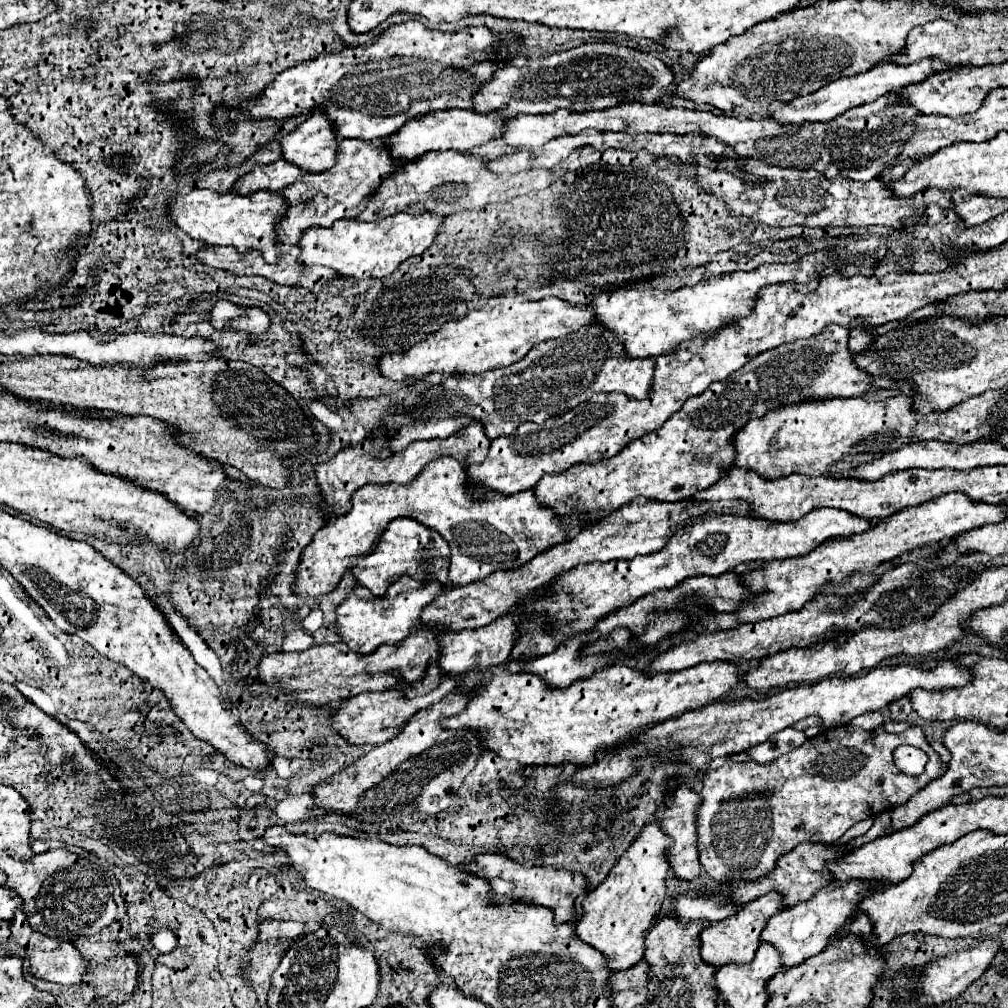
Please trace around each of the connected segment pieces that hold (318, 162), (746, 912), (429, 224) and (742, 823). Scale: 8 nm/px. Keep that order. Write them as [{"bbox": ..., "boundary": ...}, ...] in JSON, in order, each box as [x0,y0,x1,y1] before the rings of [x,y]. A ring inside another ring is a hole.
[{"bbox":[281,111,337,173],"boundary":[[[315,111],[291,135],[281,139],[283,157],[311,173],[319,173],[335,165],[337,145],[335,125],[327,119],[327,115],[323,115],[323,111]]]},{"bbox":[701,893,783,967],"boundary":[[[767,893],[763,897],[757,897],[755,901],[747,903],[739,913],[735,913],[729,919],[723,919],[719,923],[713,923],[711,927],[701,931],[701,955],[703,961],[723,967],[723,965],[743,965],[751,963],[755,957],[755,951],[759,947],[759,937],[763,927],[767,925],[767,919],[771,915],[777,915],[783,909],[783,897],[779,893]]]},{"bbox":[299,213,443,279],"boundary":[[[395,213],[383,221],[359,221],[359,219],[339,219],[331,227],[311,227],[303,233],[299,247],[299,261],[303,265],[323,265],[335,269],[339,275],[349,275],[355,279],[367,277],[389,277],[405,259],[421,255],[429,249],[437,235],[443,231],[443,217],[433,213],[409,215]]]},{"bbox":[699,725,947,883],"boundary":[[[839,725],[835,729],[825,729],[821,731],[817,737],[813,739],[807,739],[807,743],[803,743],[803,747],[797,747],[795,751],[789,751],[785,755],[781,755],[779,759],[775,759],[773,763],[769,765],[759,765],[759,763],[753,763],[753,761],[743,761],[743,763],[737,763],[737,761],[731,761],[731,757],[725,757],[723,765],[719,769],[711,769],[707,771],[705,779],[703,779],[703,791],[701,791],[701,807],[699,807],[699,861],[705,869],[705,873],[715,879],[717,883],[731,883],[731,881],[759,881],[761,877],[765,877],[767,873],[773,871],[775,867],[775,861],[785,855],[787,851],[791,851],[793,847],[797,847],[799,843],[805,843],[805,841],[817,841],[817,843],[835,843],[847,829],[851,829],[857,821],[861,819],[867,819],[867,817],[875,817],[883,811],[889,811],[897,805],[903,805],[907,803],[919,789],[923,789],[927,783],[931,783],[933,779],[937,779],[939,775],[943,775],[947,771],[947,767],[941,763],[939,755],[931,749],[931,745],[925,741],[925,735],[919,727],[911,727],[899,735],[891,735],[891,733],[883,733],[883,735],[877,735],[875,731],[865,731],[861,727],[855,727],[855,725]],[[897,745],[913,745],[913,747],[919,747],[923,749],[927,755],[929,755],[929,761],[925,765],[925,771],[919,775],[919,777],[909,777],[909,775],[903,775],[895,763],[893,763],[893,749]]]}]

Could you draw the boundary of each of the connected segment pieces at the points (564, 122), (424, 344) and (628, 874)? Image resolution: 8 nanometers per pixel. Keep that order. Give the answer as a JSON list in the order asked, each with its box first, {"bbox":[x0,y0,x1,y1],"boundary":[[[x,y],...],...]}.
[{"bbox":[503,95,919,181],"boundary":[[[883,95],[873,103],[865,103],[859,107],[853,107],[849,111],[845,111],[843,115],[827,121],[827,123],[803,123],[799,127],[795,125],[779,125],[777,121],[771,119],[761,119],[761,121],[753,121],[753,119],[745,119],[739,121],[735,117],[725,117],[725,115],[713,115],[709,111],[689,111],[683,107],[665,107],[665,105],[647,105],[647,103],[621,103],[617,107],[607,107],[607,109],[595,109],[595,111],[585,111],[585,113],[571,113],[567,109],[563,111],[555,111],[549,115],[517,115],[511,117],[507,131],[503,135],[503,139],[509,145],[515,147],[527,147],[527,149],[537,149],[541,145],[545,145],[547,141],[561,137],[561,135],[575,135],[581,133],[585,129],[597,129],[597,131],[623,131],[629,135],[637,135],[637,133],[677,133],[677,135],[685,135],[685,133],[697,133],[697,135],[707,135],[707,137],[715,137],[723,143],[727,143],[729,147],[735,149],[735,153],[745,159],[745,157],[753,157],[753,159],[763,159],[767,165],[777,165],[777,167],[789,167],[789,169],[815,169],[819,173],[823,173],[825,177],[837,177],[843,175],[847,179],[853,181],[869,181],[873,177],[879,177],[881,167],[893,159],[899,153],[899,145],[911,137],[913,133],[913,119],[919,111],[913,107],[903,107],[897,103],[897,95]]]},{"bbox":[379,293,595,379],"boundary":[[[521,293],[495,295],[483,309],[471,311],[459,321],[445,323],[439,331],[427,339],[415,343],[409,351],[401,355],[385,355],[379,361],[379,369],[385,377],[407,379],[421,377],[429,373],[483,373],[495,367],[507,367],[517,359],[523,359],[535,343],[547,339],[563,337],[577,331],[583,325],[591,325],[595,313],[587,305],[571,305],[559,297],[545,297],[541,301],[531,301]]]},{"bbox":[575,805,671,971],"boundary":[[[667,805],[655,811],[653,819],[647,821],[635,843],[617,859],[605,881],[593,889],[583,901],[583,915],[575,923],[575,933],[585,943],[593,945],[607,957],[607,967],[611,971],[623,971],[633,967],[643,959],[645,935],[659,915],[665,897],[665,879],[669,873],[667,847],[671,847],[671,837],[659,827]]]}]

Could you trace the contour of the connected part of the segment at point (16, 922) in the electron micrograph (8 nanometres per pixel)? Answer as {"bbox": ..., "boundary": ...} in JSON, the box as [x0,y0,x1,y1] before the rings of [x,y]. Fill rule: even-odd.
{"bbox":[11,909,91,985],"boundary":[[[17,909],[15,917],[11,919],[11,933],[17,939],[17,943],[27,951],[29,973],[37,979],[63,983],[63,985],[73,985],[73,983],[81,983],[83,975],[87,975],[89,969],[91,969],[89,961],[77,951],[77,947],[73,943],[61,941],[61,939],[51,939],[51,937],[45,937],[43,933],[33,931],[21,909]]]}

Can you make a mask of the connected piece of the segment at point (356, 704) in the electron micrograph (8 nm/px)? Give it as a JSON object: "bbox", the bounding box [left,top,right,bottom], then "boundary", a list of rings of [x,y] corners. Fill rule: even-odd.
{"bbox":[333,675,459,745],"boundary":[[[443,675],[443,679],[439,679],[439,685],[435,689],[431,689],[427,695],[421,695],[415,699],[407,699],[407,695],[403,695],[401,689],[367,691],[367,693],[355,695],[355,697],[343,701],[339,709],[335,709],[333,729],[335,729],[335,733],[339,733],[341,737],[345,737],[349,743],[355,743],[355,745],[383,745],[385,741],[399,735],[399,731],[403,731],[403,725],[407,725],[407,719],[411,719],[411,715],[415,715],[423,707],[429,707],[429,705],[441,701],[447,695],[451,695],[457,687],[459,687],[459,683],[453,677]]]}

